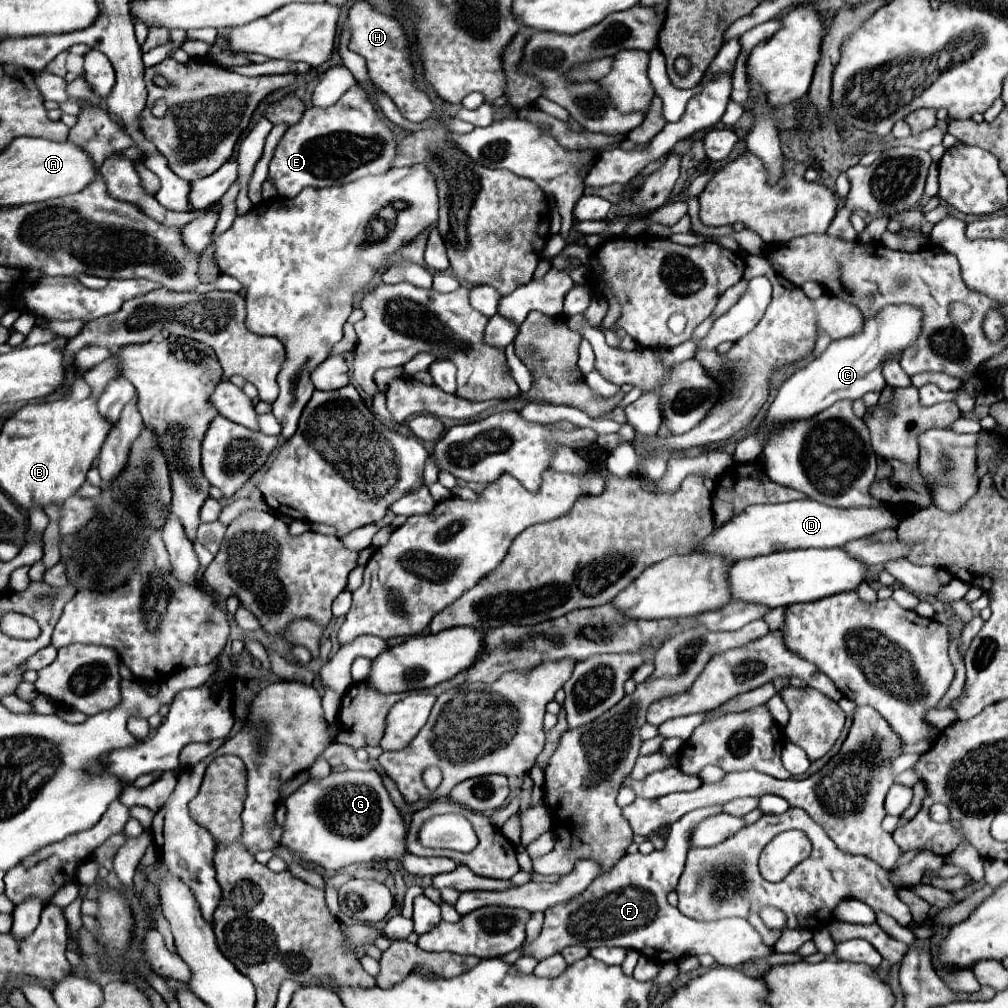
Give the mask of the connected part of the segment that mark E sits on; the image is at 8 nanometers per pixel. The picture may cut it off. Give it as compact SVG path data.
M352 86L338 104L330 108L308 108L302 120L288 128L274 150L270 178L280 196L294 198L306 186L324 188L348 184L352 180L384 174L392 168L396 156L394 130L378 114L362 86Z

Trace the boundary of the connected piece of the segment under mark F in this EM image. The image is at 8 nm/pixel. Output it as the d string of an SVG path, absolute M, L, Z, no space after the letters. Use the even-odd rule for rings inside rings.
M706 806L688 812L670 826L666 846L650 854L626 854L608 874L598 876L580 896L556 904L546 910L546 920L540 936L526 948L526 954L542 960L566 946L584 944L586 948L620 946L634 948L650 960L664 964L688 954L710 954L722 966L738 966L750 958L768 956L772 948L766 946L760 934L740 918L724 918L716 922L698 922L686 918L678 908L670 906L666 896L676 888L684 868L686 854L690 850L690 830L710 816L722 812L722 806Z

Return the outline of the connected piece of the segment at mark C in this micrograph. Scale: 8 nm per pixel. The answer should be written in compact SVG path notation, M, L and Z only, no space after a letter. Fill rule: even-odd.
M912 304L884 306L876 316L862 322L860 332L832 342L818 358L806 368L796 370L780 388L774 404L766 414L768 424L780 424L788 420L810 418L838 400L858 400L868 392L880 392L884 388L882 368L894 356L900 356L904 348L910 348L918 336L924 314Z

